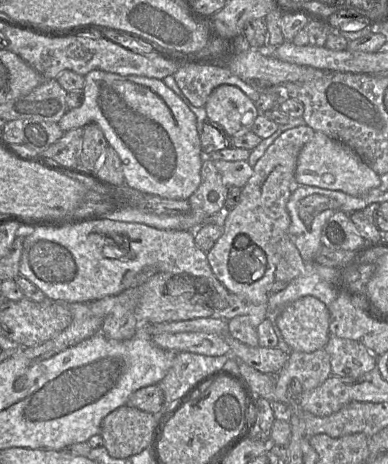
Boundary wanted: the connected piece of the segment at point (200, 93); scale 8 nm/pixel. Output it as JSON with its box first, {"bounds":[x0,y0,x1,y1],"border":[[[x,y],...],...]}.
{"bounds":[173,65,260,107],"border":[[[211,65],[181,66],[173,75],[178,87],[195,107],[204,107],[212,91],[220,85],[228,84],[238,87],[253,102],[260,93],[229,69]]]}

